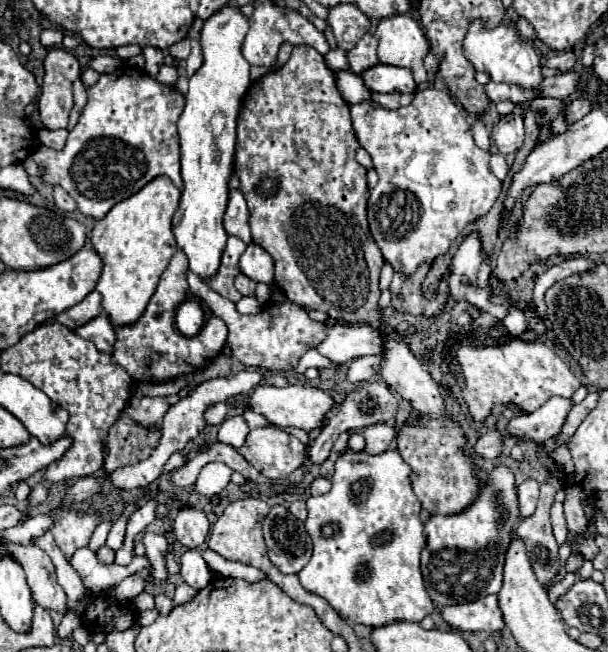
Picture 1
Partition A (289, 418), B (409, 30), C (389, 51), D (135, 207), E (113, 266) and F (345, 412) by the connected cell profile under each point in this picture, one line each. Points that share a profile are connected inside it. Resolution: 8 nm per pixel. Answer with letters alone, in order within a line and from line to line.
A
B C
D E
F

